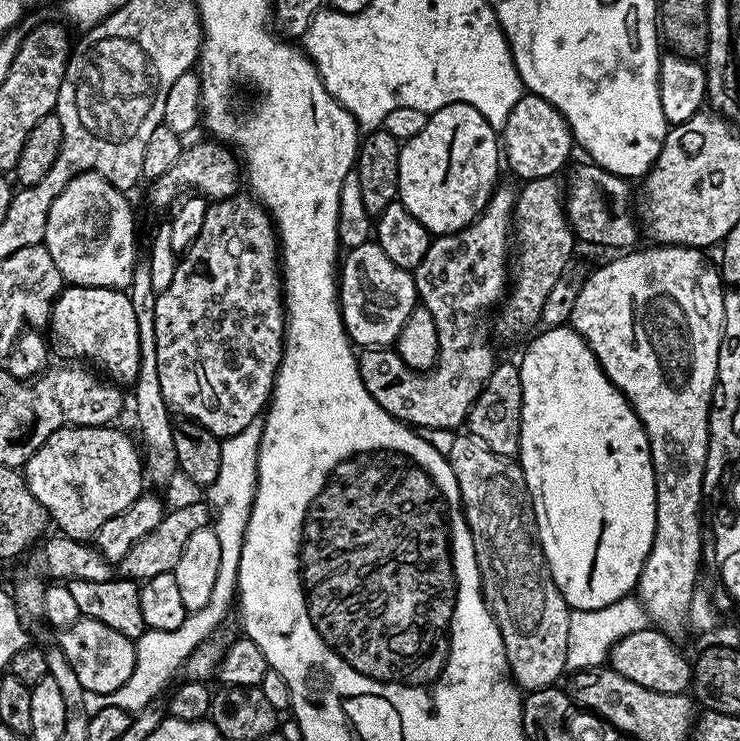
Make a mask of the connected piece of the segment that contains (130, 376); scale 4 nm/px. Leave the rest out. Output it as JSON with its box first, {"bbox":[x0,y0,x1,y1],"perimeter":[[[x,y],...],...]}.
{"bbox":[50,287,140,386],"perimeter":[[[65,287],[53,303],[51,330],[50,348],[55,355],[57,352],[64,356],[60,358],[68,362],[87,362],[121,386],[136,383],[140,362],[138,323],[127,291],[118,288]]]}

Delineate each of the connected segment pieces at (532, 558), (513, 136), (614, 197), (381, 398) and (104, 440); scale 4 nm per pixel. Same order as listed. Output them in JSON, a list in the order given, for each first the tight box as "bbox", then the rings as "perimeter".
[{"bbox":[446,435,570,693],"perimeter":[[[463,435],[453,438],[446,455],[458,478],[460,507],[474,538],[484,601],[502,634],[516,685],[525,693],[551,688],[566,672],[570,609],[548,569],[524,471],[513,457],[494,454],[482,438]]]},{"bbox":[502,96,574,182],"perimeter":[[[521,96],[502,129],[502,156],[507,167],[508,164],[512,167],[513,174],[521,176],[521,181],[524,182],[555,177],[555,172],[563,173],[566,165],[573,159],[572,148],[574,149],[572,130],[560,111],[550,106],[550,102],[546,102],[541,96]]]},{"bbox":[566,164,642,250],"perimeter":[[[599,164],[571,165],[566,184],[566,211],[568,223],[576,234],[581,245],[597,244],[600,248],[620,248],[616,250],[632,250],[637,247],[642,228],[634,215],[634,192],[628,189],[629,181],[601,168]]]},{"bbox":[359,187,517,430],"perimeter":[[[497,187],[491,198],[488,199],[488,207],[483,213],[476,217],[471,224],[468,224],[461,232],[447,232],[444,236],[436,236],[432,245],[426,250],[426,258],[422,258],[422,262],[414,270],[416,277],[416,295],[422,301],[423,307],[430,310],[430,314],[434,314],[434,322],[438,326],[438,358],[436,359],[436,367],[429,372],[415,372],[410,366],[406,366],[406,362],[402,362],[402,358],[391,347],[388,346],[368,346],[359,353],[360,361],[360,377],[362,378],[362,386],[366,386],[366,390],[370,390],[370,398],[374,398],[374,402],[378,402],[378,406],[382,406],[382,410],[386,410],[386,414],[390,414],[396,420],[401,420],[403,424],[407,424],[417,430],[428,430],[424,428],[456,428],[465,423],[470,414],[470,410],[474,406],[474,402],[478,398],[478,394],[482,394],[482,390],[486,386],[486,382],[490,378],[492,369],[496,367],[497,357],[492,357],[492,348],[488,345],[488,340],[484,337],[484,324],[480,319],[484,316],[484,311],[491,304],[499,305],[505,299],[506,289],[510,284],[510,233],[514,228],[513,213],[516,210],[517,189]]]},{"bbox":[22,426,145,541],"perimeter":[[[116,426],[60,428],[25,462],[22,475],[30,494],[34,494],[63,535],[91,541],[102,522],[122,514],[145,491],[142,452],[133,440]]]}]

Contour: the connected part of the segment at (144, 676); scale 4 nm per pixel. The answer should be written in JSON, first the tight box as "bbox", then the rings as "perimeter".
{"bbox":[84,423,260,714],"perimeter":[[[259,423],[246,426],[246,430],[242,430],[233,436],[225,436],[222,440],[222,466],[218,469],[218,478],[214,478],[214,482],[207,485],[206,497],[207,503],[214,509],[214,527],[218,534],[219,561],[218,561],[218,578],[215,579],[214,590],[210,596],[210,603],[202,610],[197,612],[189,612],[186,619],[182,622],[182,626],[178,626],[178,630],[167,632],[166,630],[148,630],[139,640],[135,641],[136,645],[136,669],[134,674],[130,674],[130,678],[118,690],[114,690],[110,694],[98,694],[90,692],[85,695],[84,701],[88,707],[89,713],[102,710],[106,706],[118,706],[118,710],[126,710],[130,714],[140,711],[151,700],[157,699],[161,695],[159,693],[171,682],[172,679],[183,669],[191,654],[200,644],[207,641],[212,631],[219,626],[224,620],[224,611],[228,606],[233,605],[234,599],[237,597],[236,583],[238,582],[238,574],[240,573],[240,563],[242,562],[242,548],[244,539],[246,538],[246,526],[250,522],[250,514],[254,506],[256,498],[256,467],[258,466],[258,450],[260,449],[260,430]]]}

